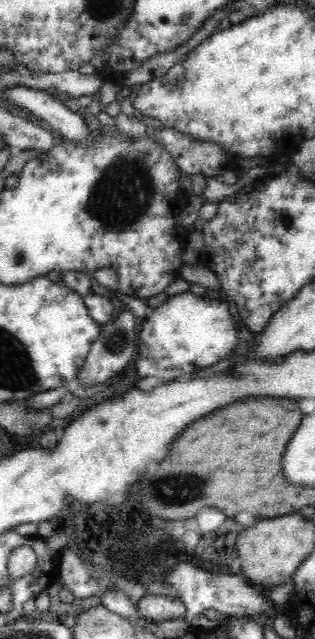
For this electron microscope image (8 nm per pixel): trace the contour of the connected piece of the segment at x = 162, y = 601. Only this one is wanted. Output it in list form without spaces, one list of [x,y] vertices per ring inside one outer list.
[[[146,593],[136,606],[147,622],[167,622],[171,618],[181,618],[186,614],[185,605],[177,597],[168,599]]]

